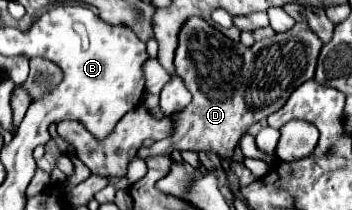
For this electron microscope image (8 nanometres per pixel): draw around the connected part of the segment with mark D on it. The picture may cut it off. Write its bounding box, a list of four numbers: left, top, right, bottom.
[137,19,323,159]

